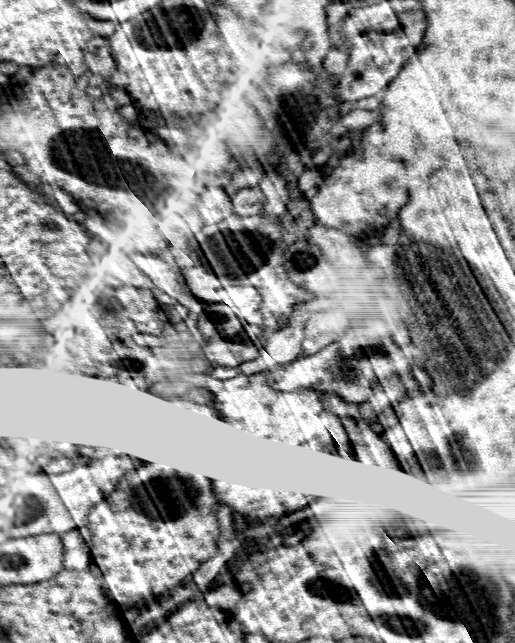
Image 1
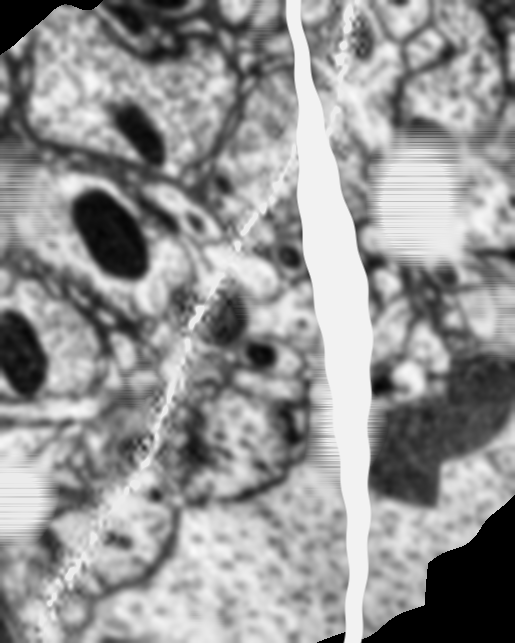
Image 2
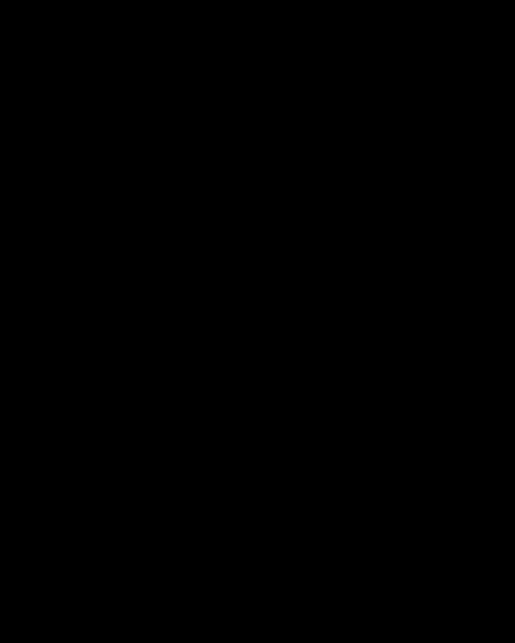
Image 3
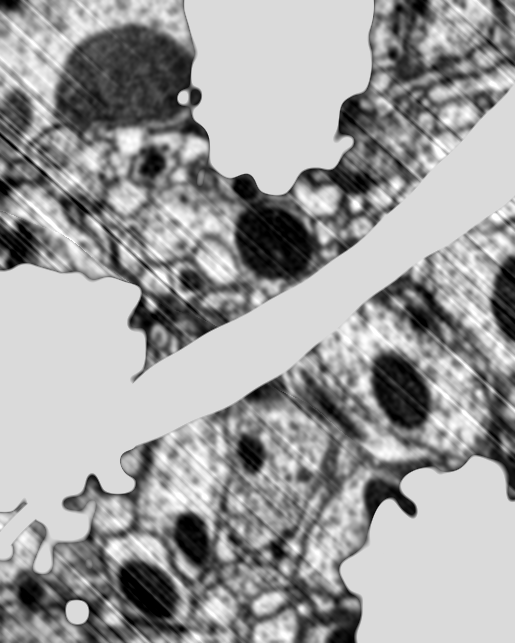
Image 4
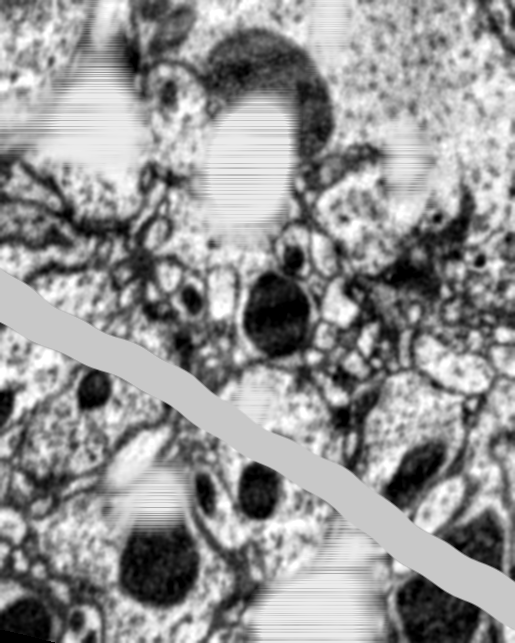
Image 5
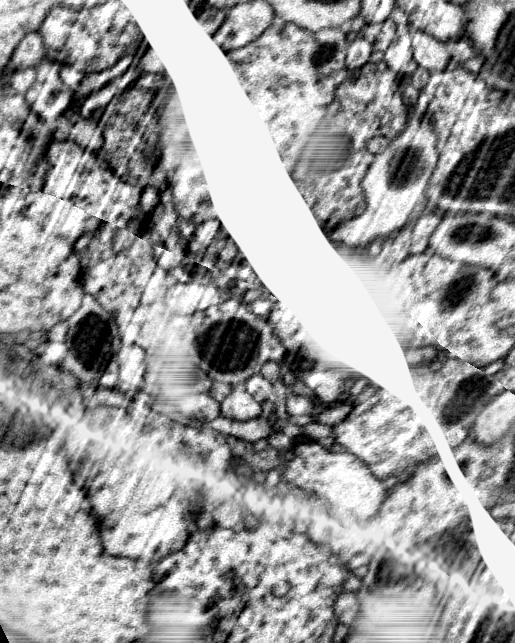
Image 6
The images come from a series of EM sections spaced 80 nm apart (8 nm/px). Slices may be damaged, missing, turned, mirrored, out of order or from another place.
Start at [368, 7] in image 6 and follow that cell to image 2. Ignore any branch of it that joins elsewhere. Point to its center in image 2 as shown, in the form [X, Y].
[313, 7]

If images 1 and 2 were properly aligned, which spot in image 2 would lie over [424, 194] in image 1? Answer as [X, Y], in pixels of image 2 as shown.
[282, 492]

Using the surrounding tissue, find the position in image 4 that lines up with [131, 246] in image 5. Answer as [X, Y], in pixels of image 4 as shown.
[149, 308]

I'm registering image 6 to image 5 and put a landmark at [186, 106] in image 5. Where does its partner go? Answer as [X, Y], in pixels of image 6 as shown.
[16, 308]

